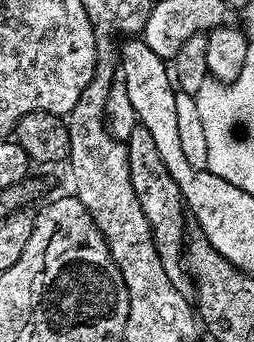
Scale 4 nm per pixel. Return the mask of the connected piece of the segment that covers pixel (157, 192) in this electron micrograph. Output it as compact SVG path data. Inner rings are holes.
M136 126L133 134L129 134L125 143L133 190L141 202L141 210L145 210L145 218L149 222L153 242L157 246L161 262L165 266L165 274L169 274L173 286L177 286L177 290L182 296L194 297L196 289L194 279L181 263L181 257L185 252L183 194L177 186L177 182L173 180L173 174L169 174L169 170L165 168L165 162L161 162L161 154L157 154L157 145L153 143L153 138L149 138L149 130L145 130L142 126Z

